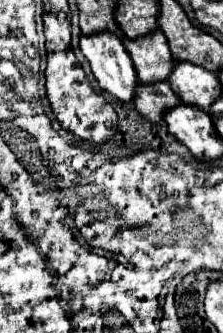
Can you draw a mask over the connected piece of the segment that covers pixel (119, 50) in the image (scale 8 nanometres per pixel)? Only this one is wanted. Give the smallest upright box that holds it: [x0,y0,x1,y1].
[80,34,138,102]

